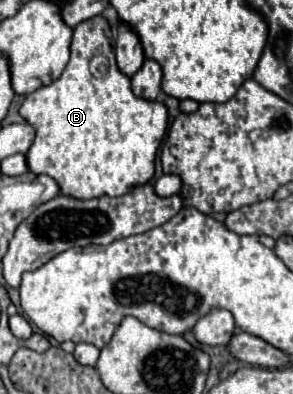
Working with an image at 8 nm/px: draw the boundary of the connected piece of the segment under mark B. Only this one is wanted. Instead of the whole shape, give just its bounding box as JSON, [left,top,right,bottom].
[20,16,168,200]

